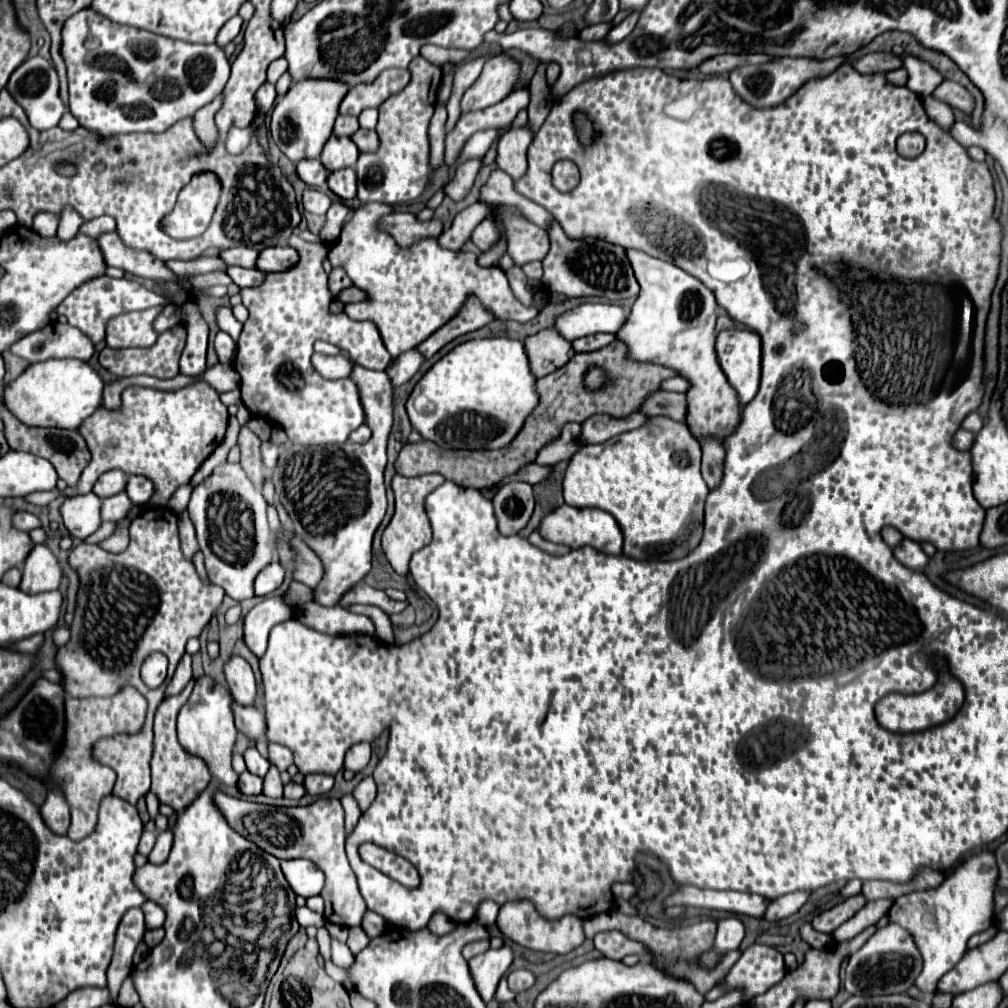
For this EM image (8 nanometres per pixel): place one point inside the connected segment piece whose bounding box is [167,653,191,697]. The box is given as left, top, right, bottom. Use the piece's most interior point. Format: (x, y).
(183, 674)

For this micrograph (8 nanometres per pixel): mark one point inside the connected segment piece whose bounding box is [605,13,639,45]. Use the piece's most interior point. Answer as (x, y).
(619, 32)

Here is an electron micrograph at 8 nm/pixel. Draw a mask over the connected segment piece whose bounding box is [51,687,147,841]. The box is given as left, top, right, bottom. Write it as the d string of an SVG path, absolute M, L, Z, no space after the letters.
M123 687L117 695L111 699L91 697L91 699L65 699L67 707L67 743L63 745L63 759L55 763L55 771L51 771L53 779L59 781L63 787L69 803L71 803L71 825L73 825L73 841L85 839L91 835L97 823L97 809L103 795L109 795L115 783L115 771L93 757L93 743L97 743L103 737L113 735L135 735L143 729L145 713L147 713L147 701L145 697L135 691L133 687Z

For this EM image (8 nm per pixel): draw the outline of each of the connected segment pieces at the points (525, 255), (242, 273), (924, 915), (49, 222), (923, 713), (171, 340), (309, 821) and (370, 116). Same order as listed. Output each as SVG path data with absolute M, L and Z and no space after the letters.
M505 207L505 211L507 211L507 253L513 257L515 265L541 261L550 248L547 233L541 227L527 221L515 207Z
M229 267L227 275L233 279L235 285L241 289L245 287L259 287L265 281L265 273L259 269L243 269L243 267Z
M983 851L957 865L953 873L941 883L941 887L917 891L915 895L903 895L903 899L897 899L889 909L889 921L907 929L923 957L923 971L915 979L915 985L921 991L935 991L937 979L955 967L955 963L959 963L959 959L965 955L969 937L985 931L993 923L991 899L995 879L995 855Z
M39 213L33 221L33 231L39 233L41 237L55 237L57 233L57 221L53 215L45 215L45 213Z
M935 659L937 663L937 669L941 673L937 685L925 693L919 693L919 695L899 695L899 693L891 693L887 697L883 697L877 707L875 707L875 717L879 721L879 725L891 733L917 733L917 731L925 731L929 727L935 727L935 725L941 725L943 721L949 721L957 715L957 711L961 709L963 705L963 685L951 677L947 673L947 667L941 659Z
M173 327L159 335L157 343L147 349L109 349L105 347L99 353L99 363L109 369L113 375L131 377L131 375L151 375L157 379L173 379L179 373L179 355L185 347L185 327Z
M225 793L215 795L219 809L231 823L235 831L251 839L263 851L275 855L277 859L309 859L313 861L327 877L321 897L325 899L325 919L331 923L346 927L361 927L361 921L367 913L365 901L361 899L357 879L349 867L345 855L345 819L343 807L337 797L321 797L307 807L271 807L251 801L243 801Z
M367 109L359 115L359 125L363 129L375 129L377 127L377 109Z

